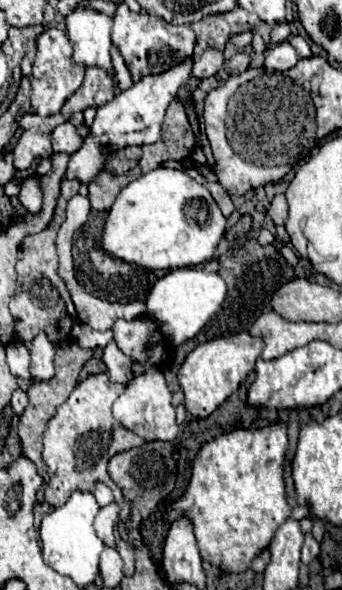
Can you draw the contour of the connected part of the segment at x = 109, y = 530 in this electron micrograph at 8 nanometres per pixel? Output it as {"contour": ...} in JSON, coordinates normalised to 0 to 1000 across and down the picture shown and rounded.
{"contour":[[[339,853],[292,859],[292,866],[281,873],[281,883],[275,883],[281,907],[304,917],[304,924],[322,927],[336,927],[333,890],[345,883],[345,866],[351,866],[351,859]]]}

